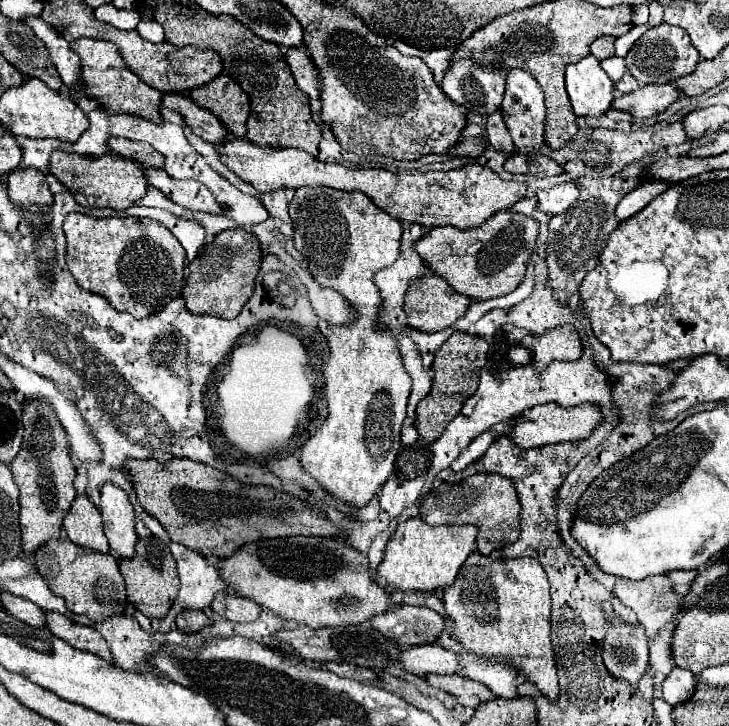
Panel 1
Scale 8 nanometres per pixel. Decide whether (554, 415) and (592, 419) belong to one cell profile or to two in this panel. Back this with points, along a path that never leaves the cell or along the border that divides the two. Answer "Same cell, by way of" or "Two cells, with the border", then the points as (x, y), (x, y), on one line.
Same cell, by way of (572, 421)

